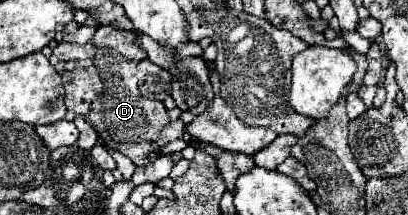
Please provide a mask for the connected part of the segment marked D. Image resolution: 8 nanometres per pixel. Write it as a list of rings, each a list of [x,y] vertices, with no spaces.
[[[98,26],[92,40],[88,40],[84,46],[72,42],[60,42],[50,56],[50,64],[58,70],[66,88],[66,108],[74,114],[80,114],[86,122],[90,122],[106,146],[122,152],[136,166],[146,166],[158,158],[156,138],[160,130],[170,122],[164,104],[142,98],[142,94],[138,92],[136,66],[146,58],[148,56],[140,46],[138,36],[132,30],[118,30],[114,26]]]

